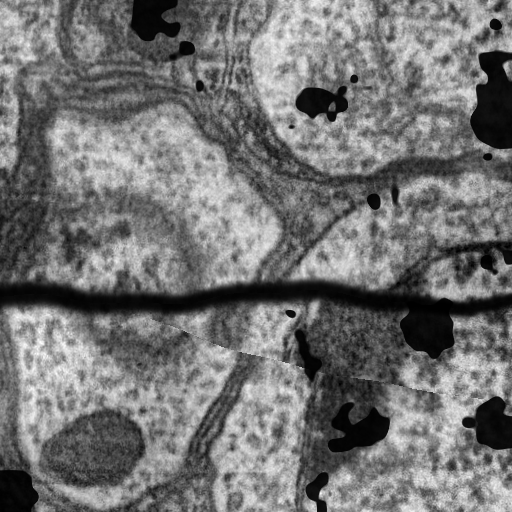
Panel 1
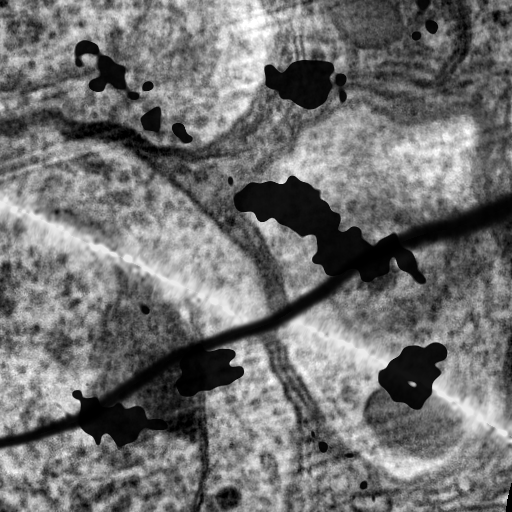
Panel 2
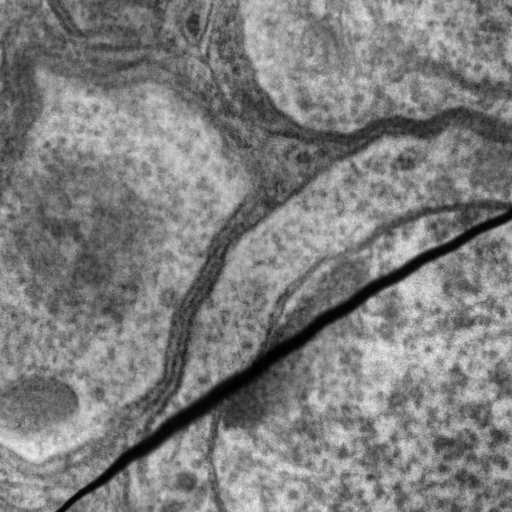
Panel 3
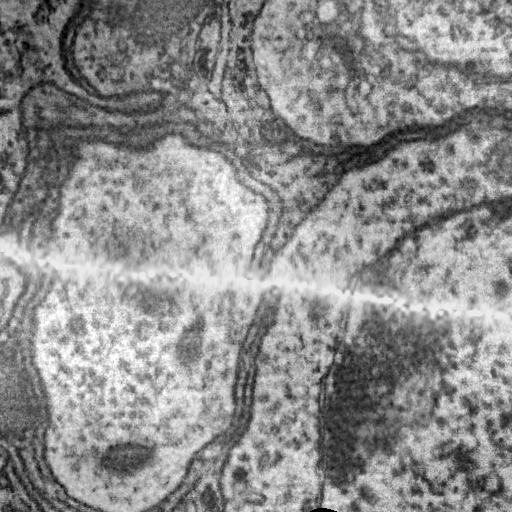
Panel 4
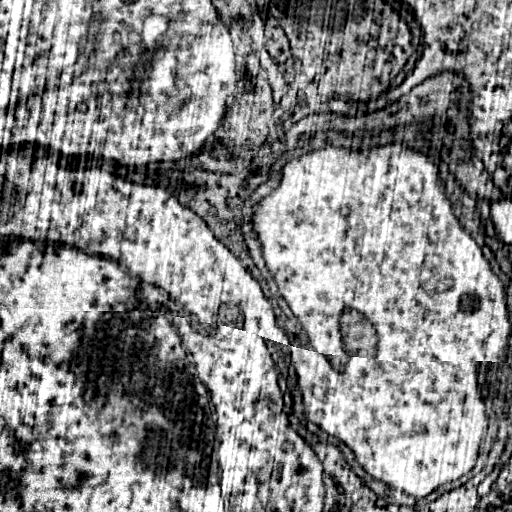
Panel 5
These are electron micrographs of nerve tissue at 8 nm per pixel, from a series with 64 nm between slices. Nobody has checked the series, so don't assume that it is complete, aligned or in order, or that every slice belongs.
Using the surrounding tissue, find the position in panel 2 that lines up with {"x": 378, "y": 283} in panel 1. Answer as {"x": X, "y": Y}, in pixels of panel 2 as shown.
{"x": 139, "y": 251}

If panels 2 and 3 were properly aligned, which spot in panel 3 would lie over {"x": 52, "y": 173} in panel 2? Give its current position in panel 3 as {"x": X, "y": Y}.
{"x": 445, "y": 174}

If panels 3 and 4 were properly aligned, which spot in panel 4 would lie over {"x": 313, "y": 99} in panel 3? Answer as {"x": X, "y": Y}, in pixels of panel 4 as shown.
{"x": 328, "y": 118}

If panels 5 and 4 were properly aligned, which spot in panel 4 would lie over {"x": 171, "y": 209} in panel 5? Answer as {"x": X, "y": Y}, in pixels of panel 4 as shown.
{"x": 338, "y": 193}

